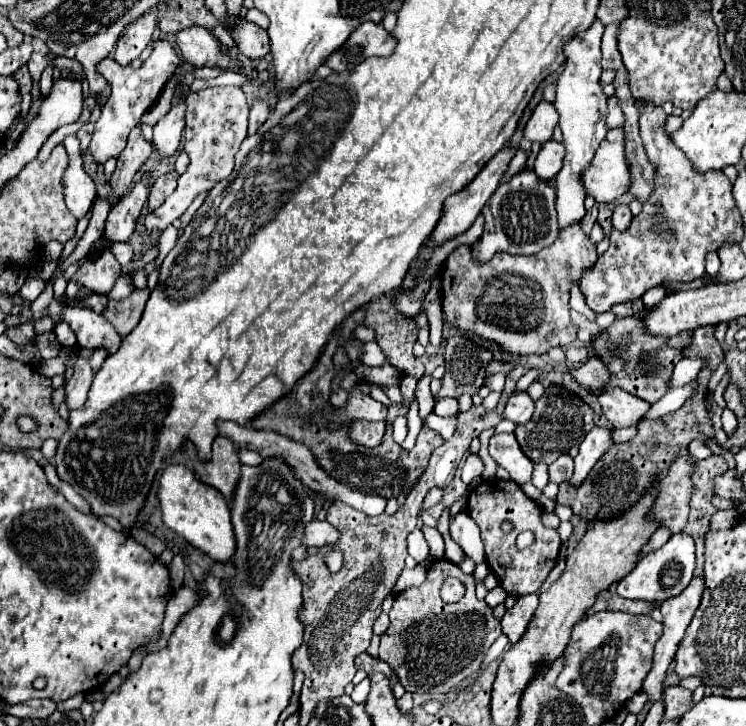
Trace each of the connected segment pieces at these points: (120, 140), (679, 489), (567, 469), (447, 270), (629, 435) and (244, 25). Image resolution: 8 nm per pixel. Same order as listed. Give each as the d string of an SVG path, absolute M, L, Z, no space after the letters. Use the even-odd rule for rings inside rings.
M154 41L152 55L136 71L122 73L122 67L116 65L116 61L110 57L106 57L104 61L100 61L96 65L96 71L112 85L112 95L110 95L106 107L102 109L100 119L96 121L96 129L94 129L94 135L90 141L90 153L94 153L94 159L100 165L106 163L110 157L118 157L124 151L130 131L140 123L140 117L156 103L164 85L174 75L178 65L180 65L180 57L178 57L176 49L166 41Z
M692 455L678 457L670 465L668 475L660 481L660 493L656 497L652 515L656 521L660 521L662 527L668 527L672 533L680 533L688 521L688 505L694 489L694 465L696 459Z
M564 453L548 469L550 469L550 481L560 485L560 483L564 483L564 481L570 479L570 473L574 471L574 461L572 461L572 457L568 453Z
M580 225L564 229L546 249L546 259L544 253L530 257L500 253L486 265L474 265L470 247L458 245L446 257L440 273L442 311L454 327L494 341L514 357L566 347L578 335L578 327L570 319L570 285L578 283L586 269L592 269L596 257L596 247Z
M636 425L627 428L616 429L612 432L612 440L615 444L631 440L637 433Z
M238 19L234 23L232 35L238 43L238 51L242 55L246 55L252 61L260 61L266 59L270 53L270 39L268 33L260 27L256 27L254 23L248 23L246 19Z

